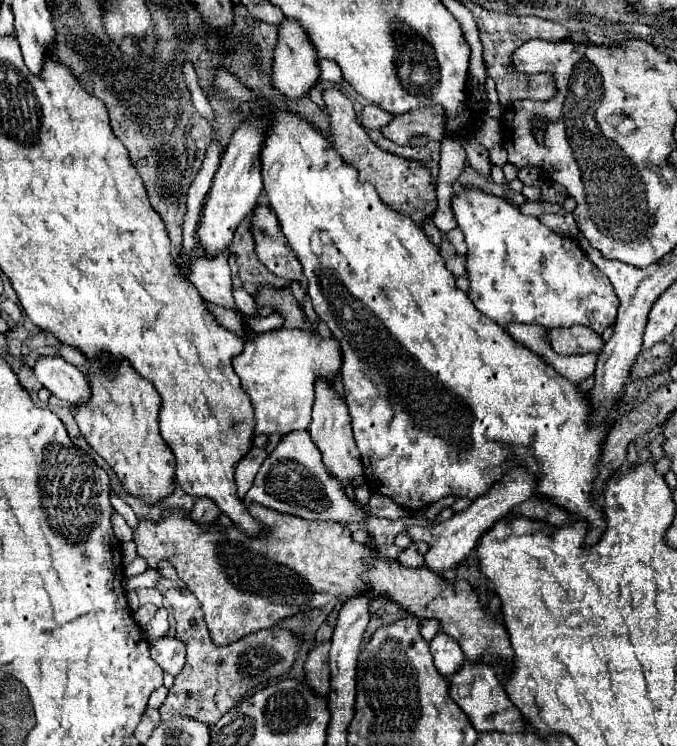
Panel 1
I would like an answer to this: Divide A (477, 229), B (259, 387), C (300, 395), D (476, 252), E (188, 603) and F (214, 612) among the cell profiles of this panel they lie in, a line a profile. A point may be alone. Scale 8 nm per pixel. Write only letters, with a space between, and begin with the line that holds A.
A D
B C
E
F

